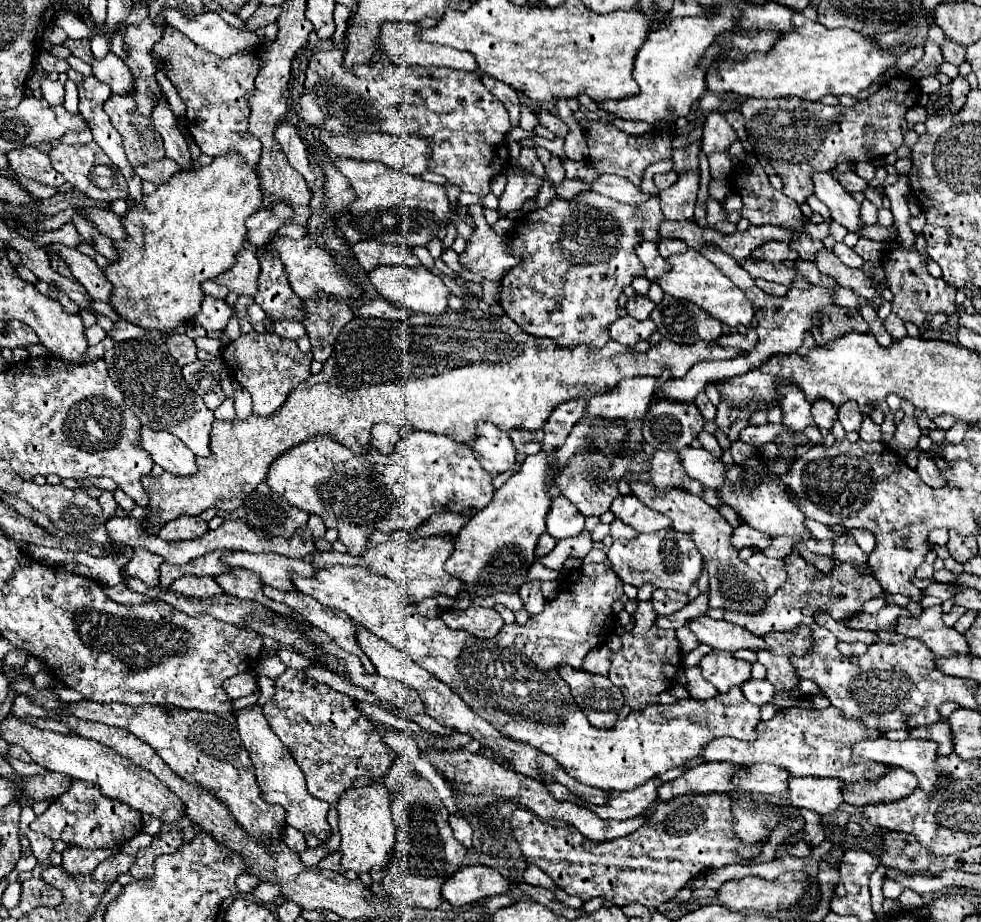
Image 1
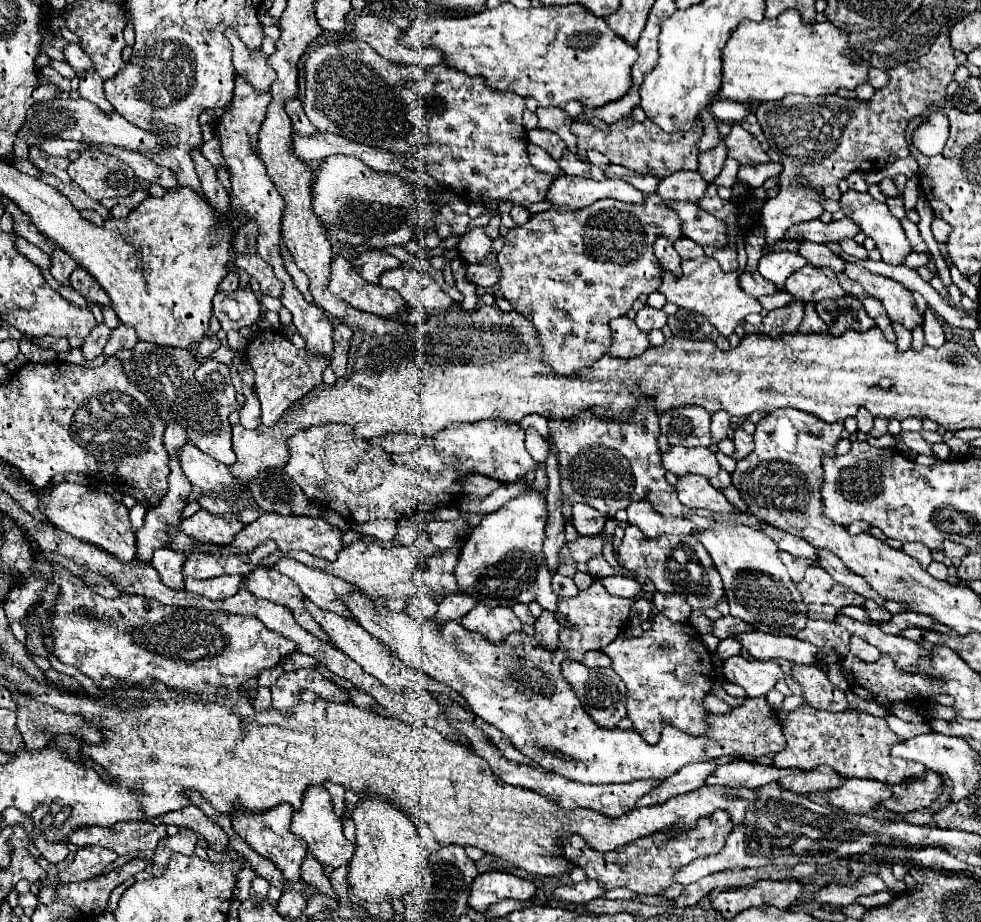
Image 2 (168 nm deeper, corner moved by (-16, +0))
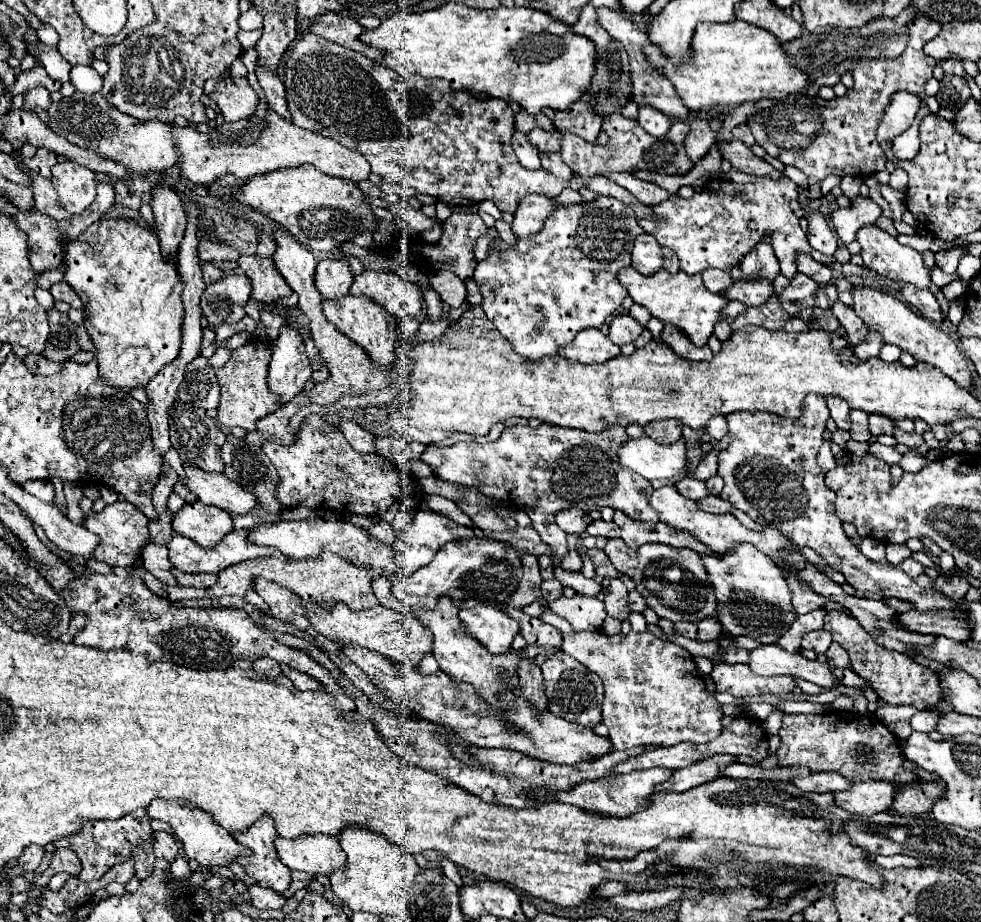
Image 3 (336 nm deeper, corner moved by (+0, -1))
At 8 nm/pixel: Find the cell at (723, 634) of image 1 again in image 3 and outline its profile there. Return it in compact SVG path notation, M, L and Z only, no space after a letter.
M760 644L756 650L750 652L748 666L762 676L788 674L824 686L826 690L836 686L836 680L826 664L812 662L802 656L802 652L788 652L778 644Z

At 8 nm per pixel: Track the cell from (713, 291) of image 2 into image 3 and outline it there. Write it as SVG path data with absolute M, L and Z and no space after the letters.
M628 266L620 272L620 282L628 288L628 292L636 304L646 306L648 312L652 316L656 316L658 320L678 326L696 346L704 346L708 342L710 334L714 332L714 324L716 324L720 312L728 306L728 298L724 298L720 294L712 294L704 286L702 274L690 276L684 270L680 270L678 274L670 274L668 270L662 268L652 276L644 276L636 268Z

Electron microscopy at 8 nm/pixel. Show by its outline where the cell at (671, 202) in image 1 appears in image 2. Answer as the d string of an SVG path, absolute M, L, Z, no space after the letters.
M720 141L716 147L712 147L712 149L708 149L708 151L704 151L704 153L700 153L700 167L698 167L698 173L704 177L704 181L708 181L708 183L712 183L716 177L718 177L718 173L720 173L720 169L722 169L722 165L724 165L724 161L726 161L726 147L724 147L724 143Z

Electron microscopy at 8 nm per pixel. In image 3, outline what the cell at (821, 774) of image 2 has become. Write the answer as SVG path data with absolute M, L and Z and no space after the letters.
M812 772L806 778L794 778L790 782L802 792L820 792L820 794L838 792L852 786L852 782L840 778L840 774L836 772Z

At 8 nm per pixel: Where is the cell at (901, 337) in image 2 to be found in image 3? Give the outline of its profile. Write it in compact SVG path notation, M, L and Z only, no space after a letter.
M870 332L870 334L868 334L868 340L864 340L864 342L860 342L860 344L856 346L856 356L858 356L860 360L868 360L868 358L872 358L872 356L878 356L878 352L880 352L882 346L884 346L882 336L880 336L878 332Z

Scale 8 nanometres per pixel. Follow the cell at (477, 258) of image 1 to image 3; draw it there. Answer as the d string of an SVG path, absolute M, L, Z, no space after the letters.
M446 270L430 274L430 286L440 294L442 302L450 308L458 308L466 300L466 286L464 282Z

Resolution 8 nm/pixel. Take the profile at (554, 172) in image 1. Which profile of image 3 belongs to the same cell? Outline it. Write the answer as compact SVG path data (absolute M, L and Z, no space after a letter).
M540 154L540 160L542 160L542 168L552 172L554 176L562 178L562 180L570 180L574 176L574 172L570 170L570 166L566 166L560 158L560 154Z

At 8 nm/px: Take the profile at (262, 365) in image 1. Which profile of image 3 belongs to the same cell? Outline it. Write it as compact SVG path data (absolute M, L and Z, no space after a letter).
M252 338L244 346L232 350L232 358L224 364L224 368L216 374L220 382L220 406L218 406L218 422L224 426L240 426L248 432L256 430L256 422L270 412L280 408L276 394L268 388L268 364L272 356L272 346L266 340Z

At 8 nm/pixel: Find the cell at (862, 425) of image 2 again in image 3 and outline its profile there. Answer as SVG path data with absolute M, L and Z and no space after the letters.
M828 398L826 400L828 404L828 410L830 410L830 418L838 424L840 430L850 430L850 408L844 400L840 398Z

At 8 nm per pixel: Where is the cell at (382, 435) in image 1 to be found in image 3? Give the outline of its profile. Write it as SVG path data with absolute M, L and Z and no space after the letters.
M342 420L340 428L338 428L346 440L350 442L350 446L360 452L360 454L372 454L376 452L376 444L374 444L374 436L368 434L364 428L360 428L356 422L352 420Z

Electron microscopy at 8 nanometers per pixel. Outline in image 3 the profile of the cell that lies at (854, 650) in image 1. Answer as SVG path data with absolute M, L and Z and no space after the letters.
M836 642L828 648L826 658L828 658L828 662L830 662L830 664L834 664L834 666L842 666L842 668L850 666L848 652L844 652L844 648L840 648L840 644L836 644Z

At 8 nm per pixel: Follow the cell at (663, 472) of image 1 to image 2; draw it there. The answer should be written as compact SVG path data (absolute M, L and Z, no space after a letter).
M686 475L678 479L676 491L678 491L680 503L690 509L708 509L712 513L738 513L726 501L726 497L718 489L714 489L708 483L708 479L700 475Z

